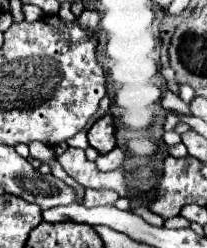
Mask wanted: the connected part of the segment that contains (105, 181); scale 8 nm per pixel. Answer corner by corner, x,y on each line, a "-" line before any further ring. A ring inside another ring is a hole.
67,148
59,158
63,170
75,178
85,188
107,188
115,190
119,196
127,196
127,182
125,170
117,168
115,172
99,172
95,162
85,158
85,150
81,148

